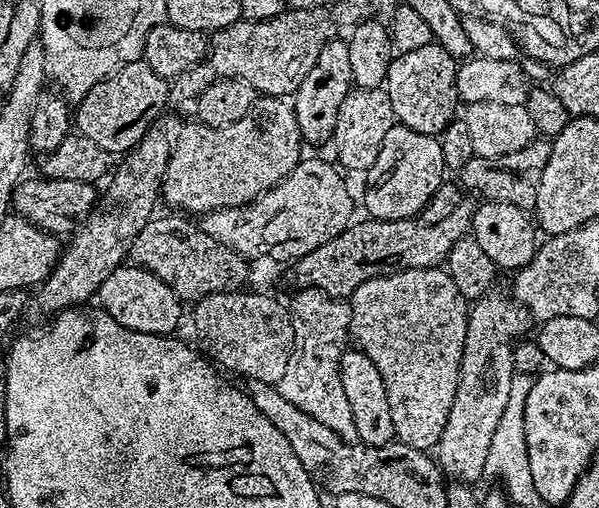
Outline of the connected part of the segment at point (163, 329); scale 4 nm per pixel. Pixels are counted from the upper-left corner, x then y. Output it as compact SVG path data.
M133 265L117 267L111 273L108 281L100 285L96 303L101 310L108 313L108 317L112 317L112 321L124 325L124 329L167 337L177 332L174 330L182 319L182 307L184 308L183 300L176 293L172 293L168 285L164 285L152 272Z

